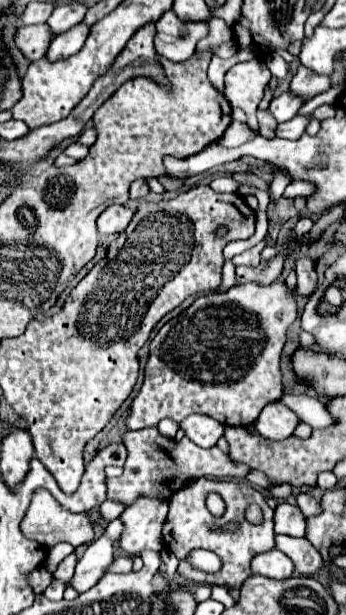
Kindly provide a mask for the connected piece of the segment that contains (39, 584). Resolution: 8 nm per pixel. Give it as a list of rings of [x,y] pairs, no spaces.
[[[41,567],[39,571],[33,571],[33,575],[29,575],[29,583],[33,583],[35,593],[41,593],[51,583],[51,575],[47,573],[45,567]]]

